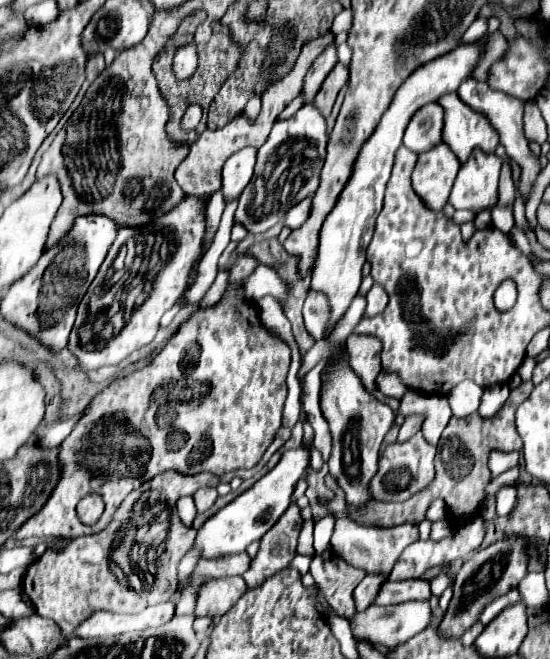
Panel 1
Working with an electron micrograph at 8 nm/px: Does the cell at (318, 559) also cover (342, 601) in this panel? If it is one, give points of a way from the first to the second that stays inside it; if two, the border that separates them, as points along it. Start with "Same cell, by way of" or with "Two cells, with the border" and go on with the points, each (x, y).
Same cell, by way of (323, 582), (341, 587)

